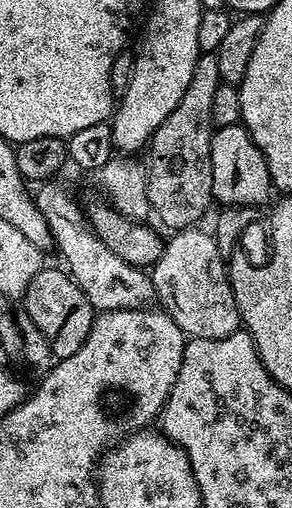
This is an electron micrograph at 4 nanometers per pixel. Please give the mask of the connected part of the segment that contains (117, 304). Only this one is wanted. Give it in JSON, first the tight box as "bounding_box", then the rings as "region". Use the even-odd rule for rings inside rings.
{"bounding_box":[36,181,155,312],"region":[[[45,181],[36,188],[37,207],[51,229],[55,251],[65,258],[64,266],[79,289],[83,289],[87,301],[91,301],[94,312],[148,308],[155,299],[152,274],[138,264],[123,261],[123,257],[111,253],[111,249],[103,245],[103,241],[89,226],[83,207],[81,211],[80,205],[73,200],[72,193],[57,182]]]}

